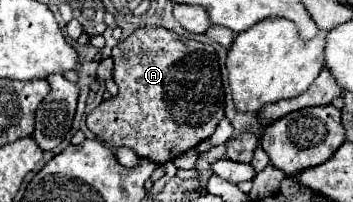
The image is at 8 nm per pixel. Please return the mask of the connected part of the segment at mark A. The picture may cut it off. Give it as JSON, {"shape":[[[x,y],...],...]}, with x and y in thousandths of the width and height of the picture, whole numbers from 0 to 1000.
{"shape":[[[425,124],[385,144],[363,193],[340,203],[317,243],[317,292],[334,470],[300,510],[283,510],[244,579],[249,639],[300,718],[323,738],[363,728],[391,777],[425,787],[436,807],[476,807],[510,777],[521,748],[550,738],[561,708],[584,698],[635,589],[629,371],[618,272],[601,223],[550,193],[516,193],[465,134]]]}

